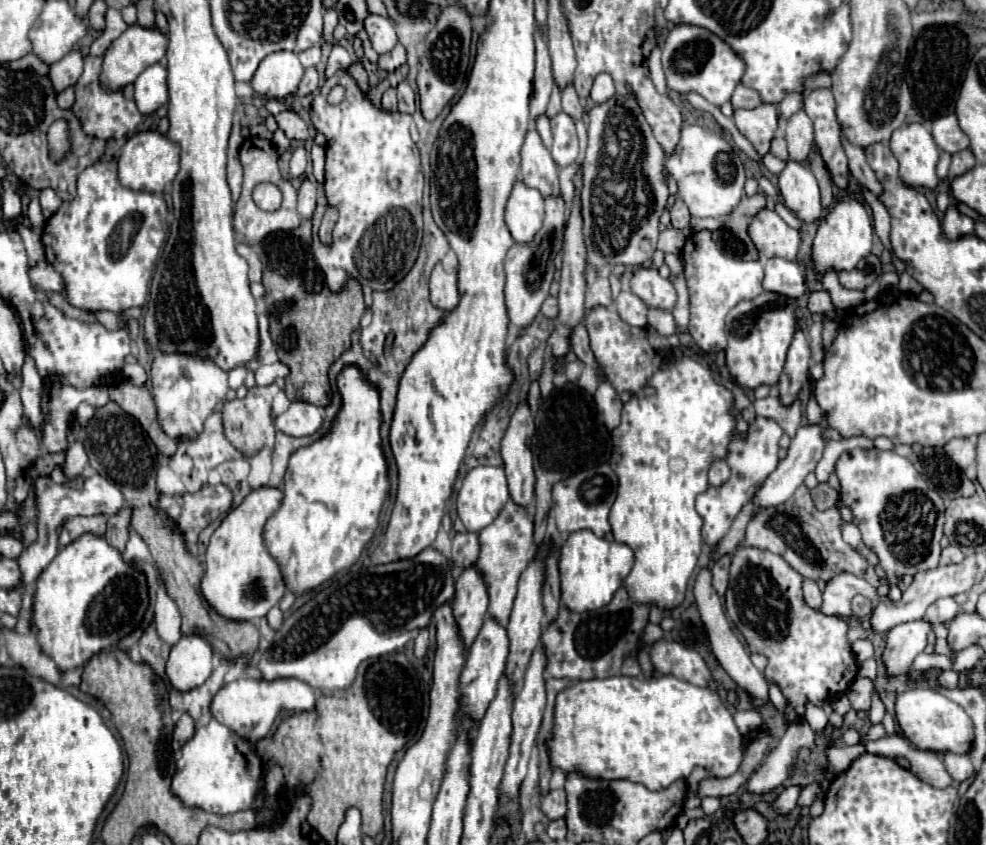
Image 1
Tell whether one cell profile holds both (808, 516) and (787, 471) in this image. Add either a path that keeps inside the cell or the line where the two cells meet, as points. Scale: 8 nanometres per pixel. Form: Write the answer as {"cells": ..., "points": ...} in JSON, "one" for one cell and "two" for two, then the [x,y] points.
{"cells":"two","points":[[756,508],[776,507],[784,504],[784,502],[787,502],[796,493],[796,490],[803,483],[805,483]]}

